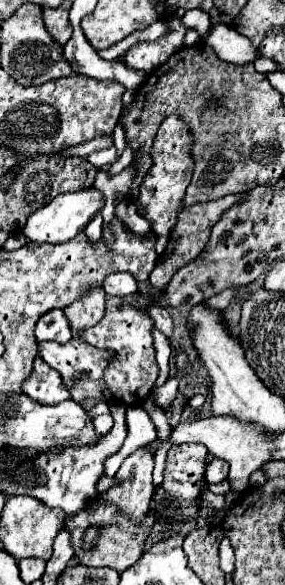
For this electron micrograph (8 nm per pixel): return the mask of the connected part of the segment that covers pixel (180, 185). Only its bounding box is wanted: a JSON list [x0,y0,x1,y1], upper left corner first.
[137,115,193,237]

